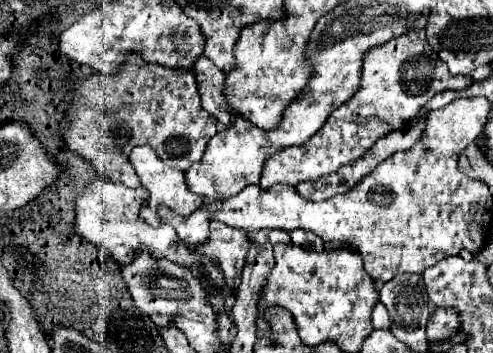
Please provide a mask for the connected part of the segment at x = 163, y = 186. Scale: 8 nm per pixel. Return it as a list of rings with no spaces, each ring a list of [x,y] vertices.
[[[140,146],[140,148],[134,148],[132,154],[130,154],[130,162],[132,166],[136,168],[136,174],[142,182],[142,186],[150,192],[150,198],[146,202],[146,208],[140,212],[140,216],[150,224],[150,226],[160,226],[160,216],[158,216],[158,208],[160,206],[166,206],[170,210],[174,210],[176,214],[180,216],[190,216],[194,210],[198,210],[202,204],[204,204],[204,196],[200,194],[194,194],[188,190],[188,184],[186,184],[186,178],[184,178],[184,172],[182,170],[176,170],[176,168],[170,168],[166,166],[164,162],[160,162],[160,158],[156,156],[156,152],[150,148],[150,146]]]

